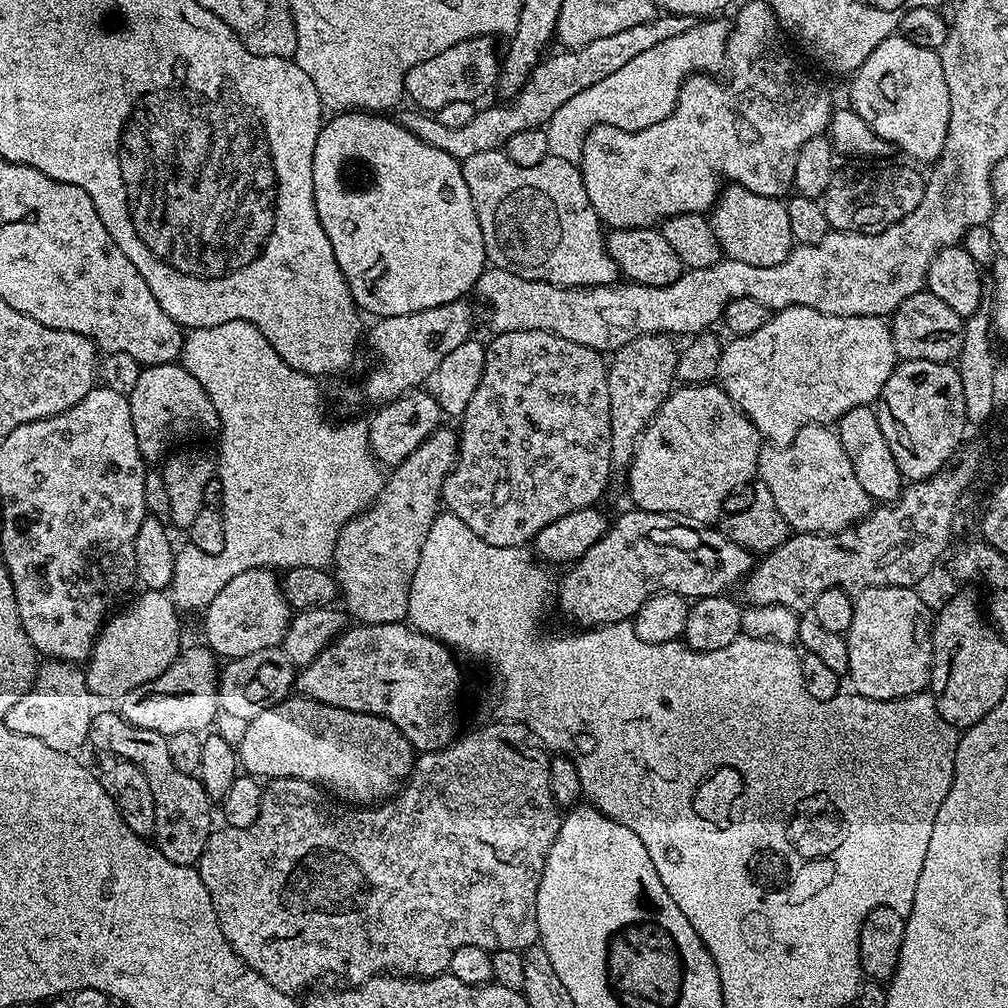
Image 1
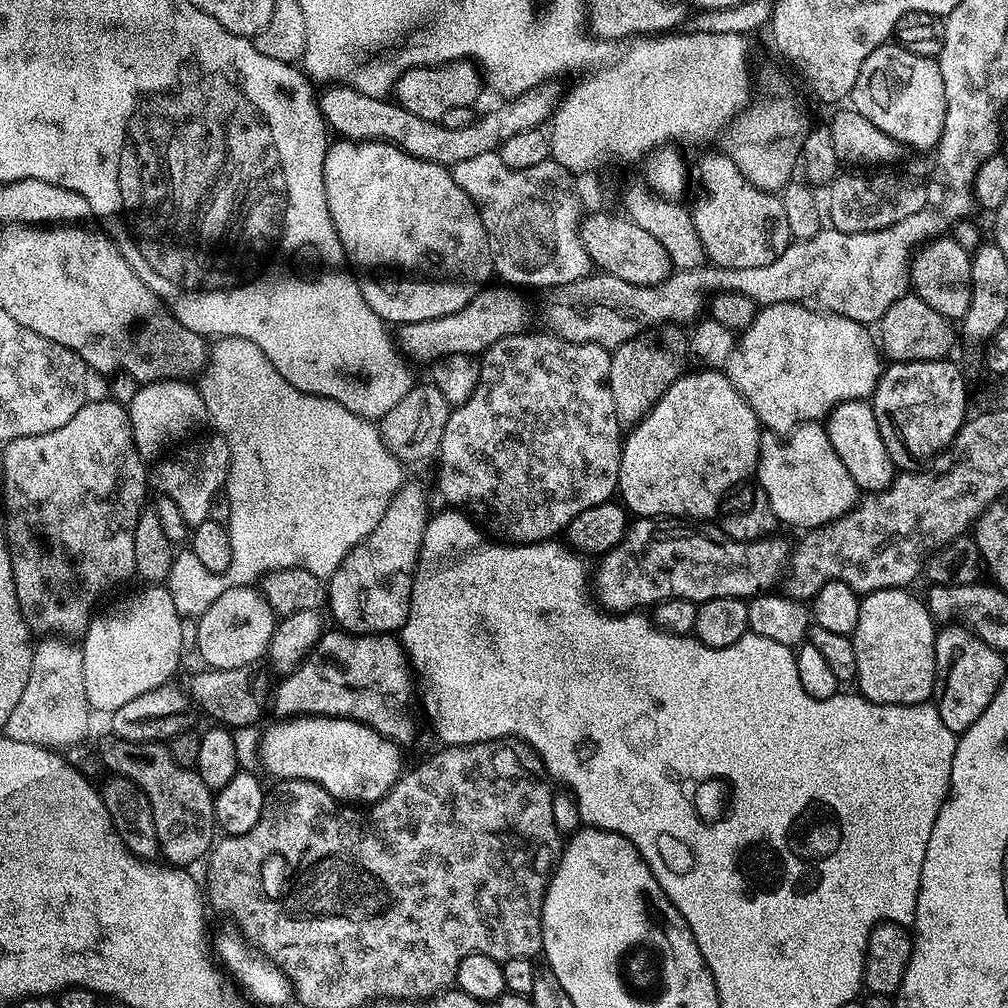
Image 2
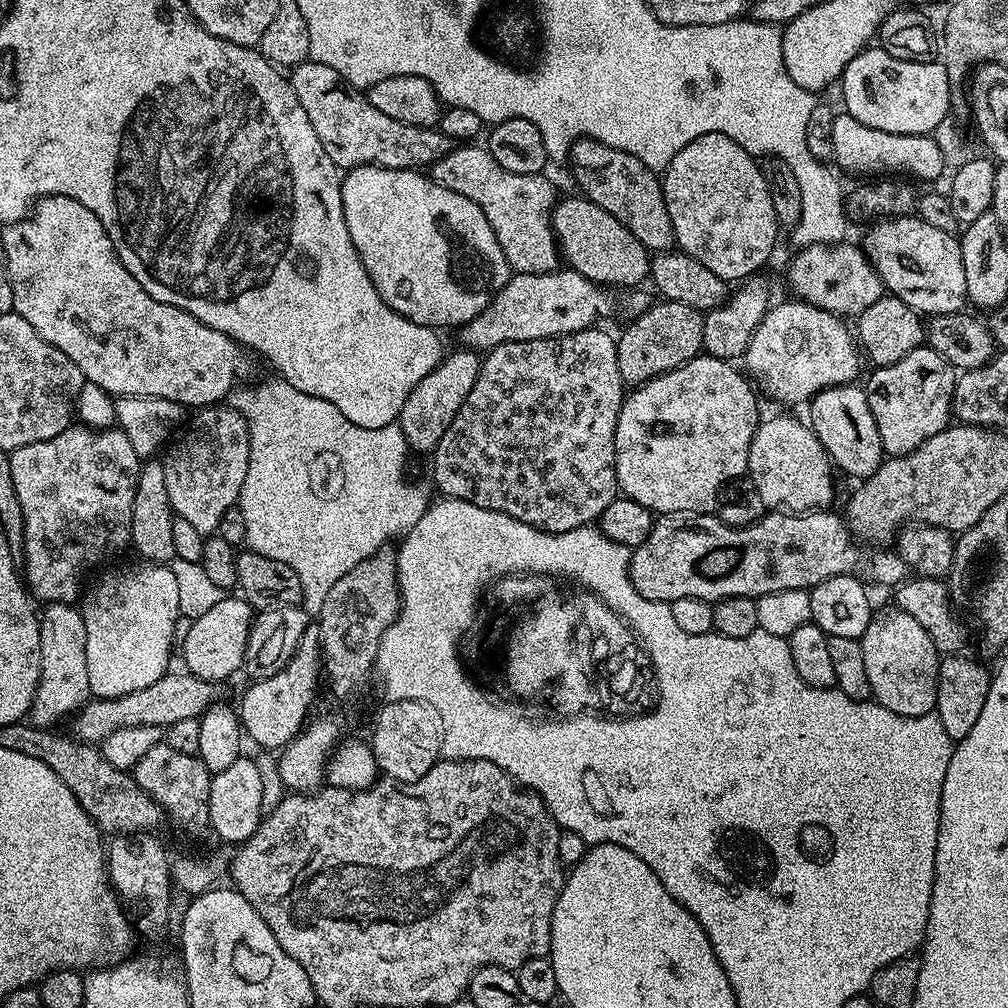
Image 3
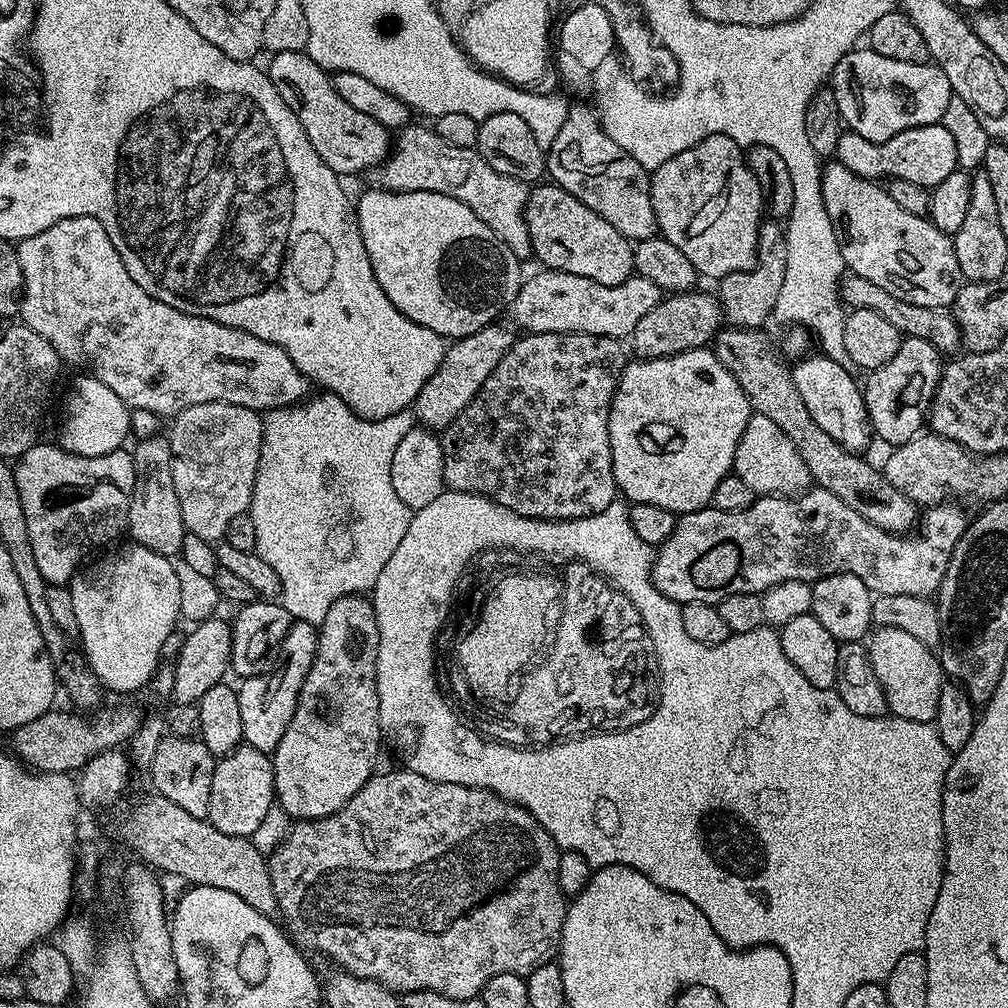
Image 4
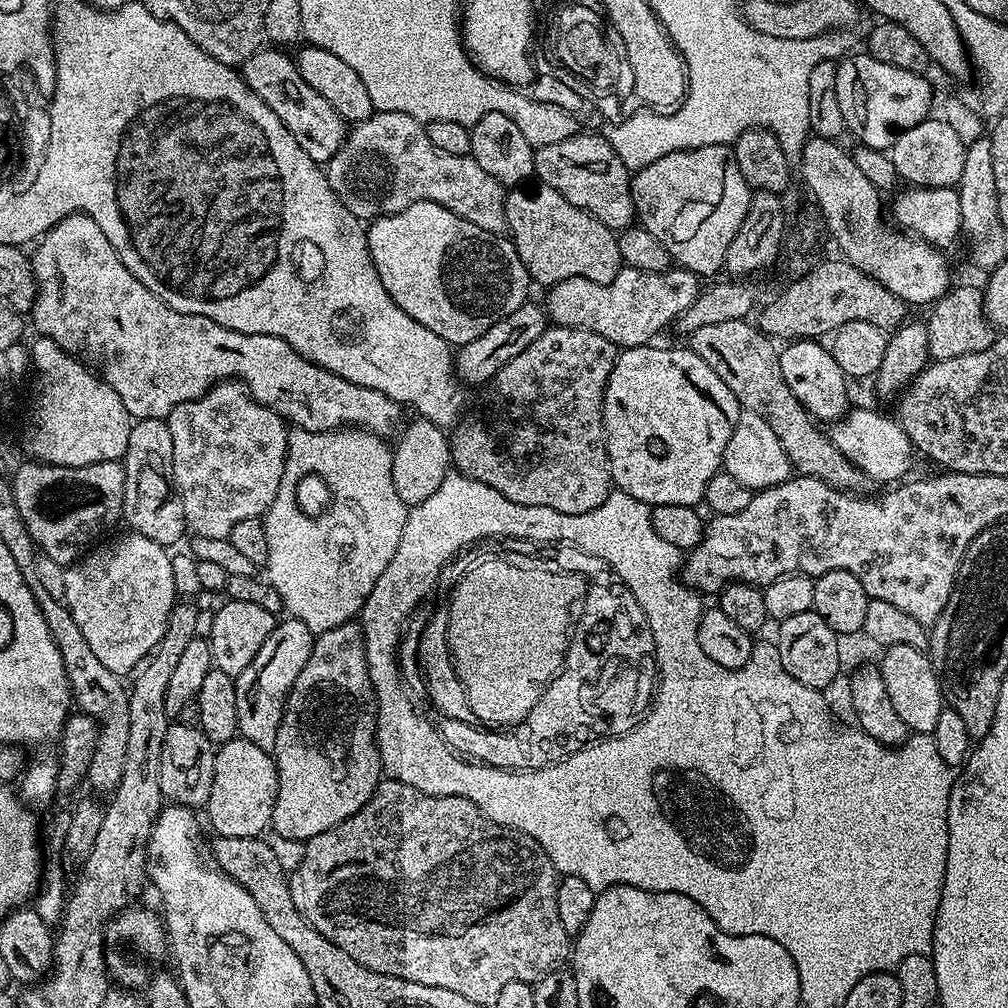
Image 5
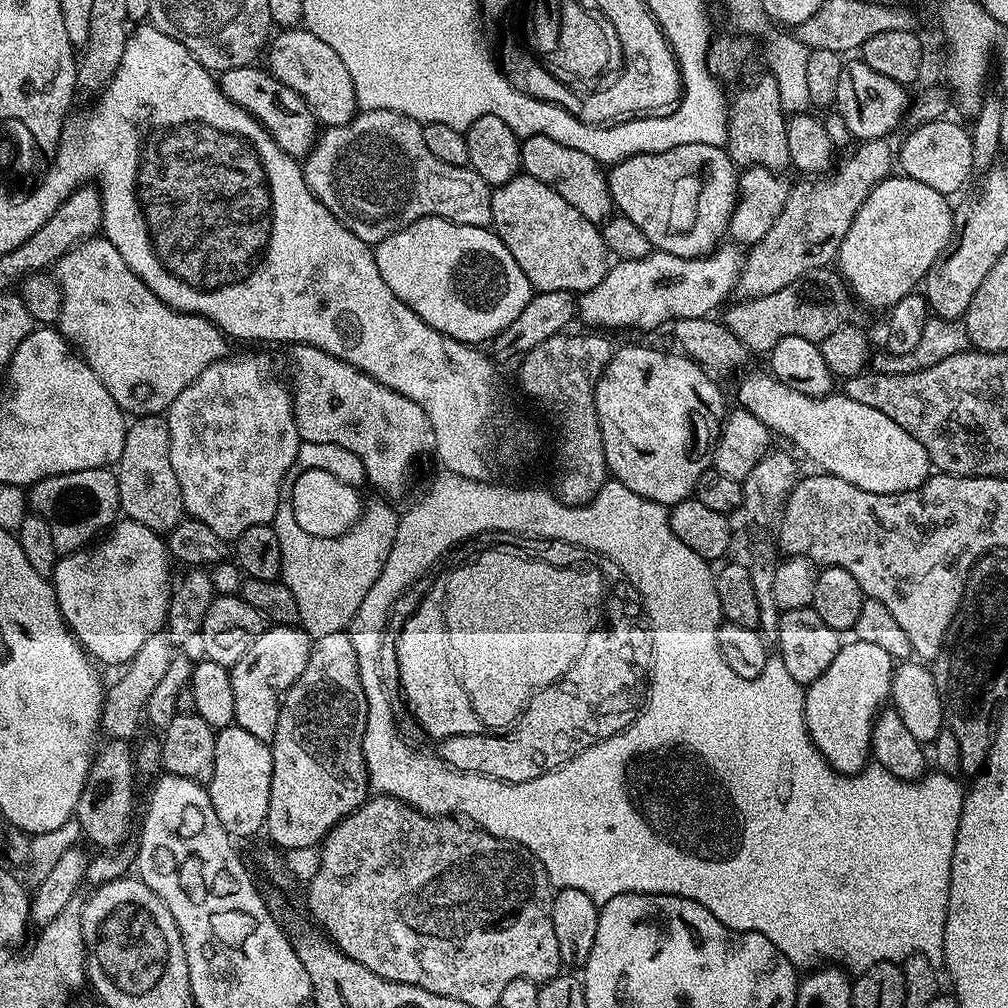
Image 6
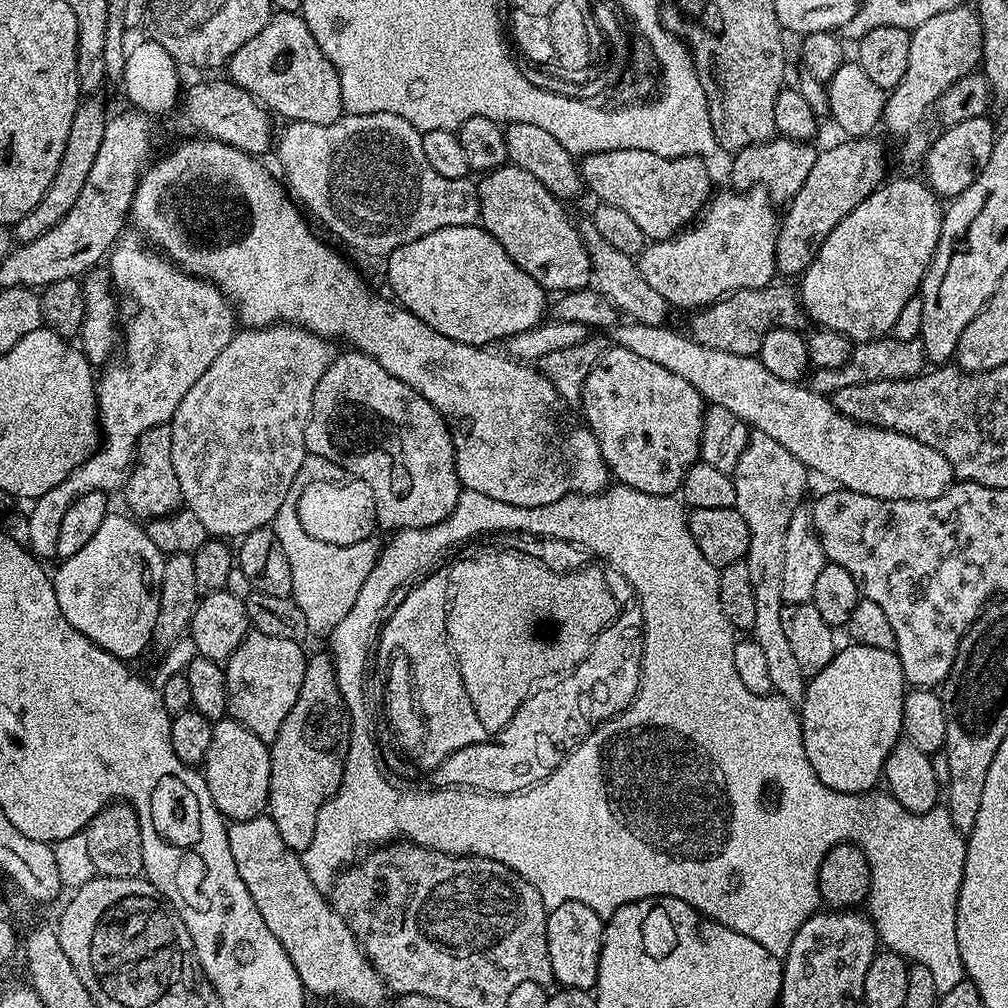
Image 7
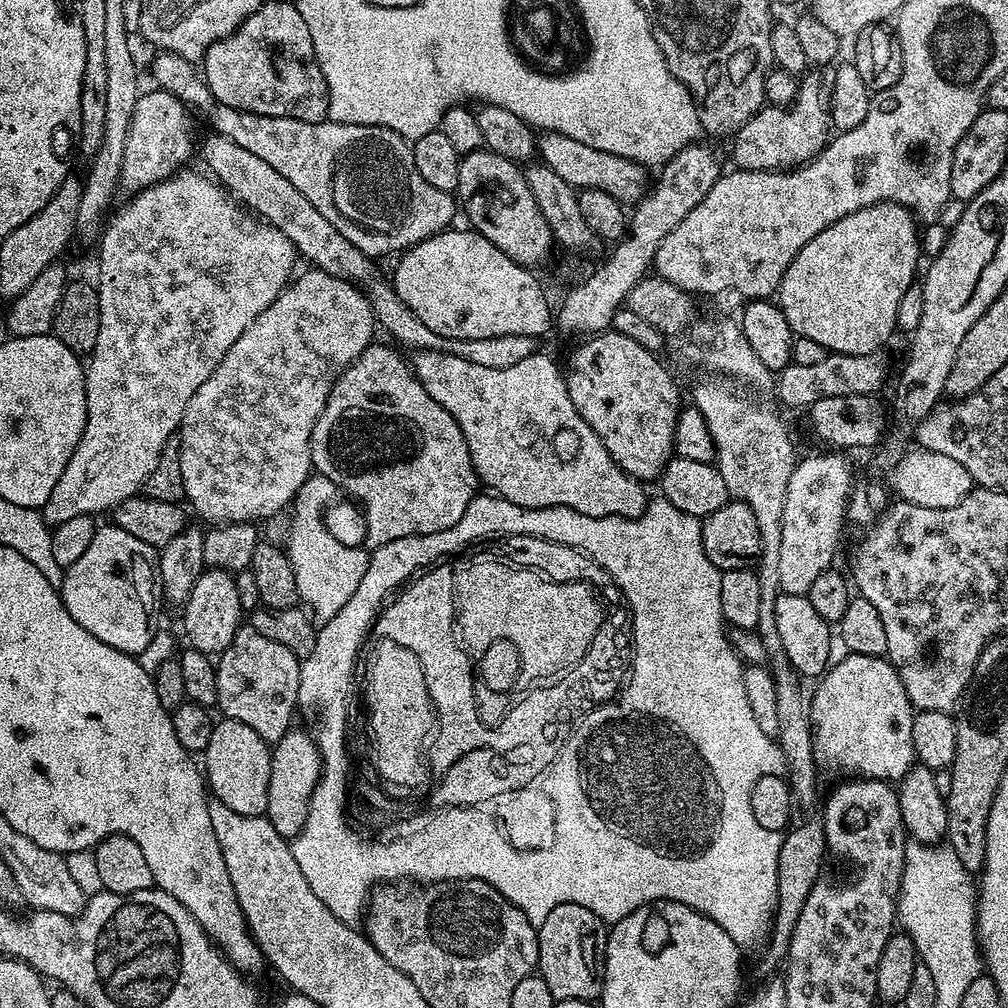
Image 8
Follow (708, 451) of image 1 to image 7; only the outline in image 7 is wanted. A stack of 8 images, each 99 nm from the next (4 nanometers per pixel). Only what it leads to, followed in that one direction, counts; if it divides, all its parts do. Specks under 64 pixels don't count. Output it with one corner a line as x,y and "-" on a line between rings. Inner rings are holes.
609,347
600,355
600,361
593,366
586,378
582,397
583,408
583,423
594,434
594,438
602,450
602,458
606,462
609,473
619,483
630,486
634,490
642,490
646,494
671,496
683,485
684,475
690,470
690,466
700,460
700,435
704,429
706,401
698,390
694,390
694,386
690,386
690,382
686,382
686,378
678,378
678,374
670,374
670,370
666,370
666,366
657,366
655,362
649,362
647,358
638,358
638,354
630,354
630,350
626,350
625,348

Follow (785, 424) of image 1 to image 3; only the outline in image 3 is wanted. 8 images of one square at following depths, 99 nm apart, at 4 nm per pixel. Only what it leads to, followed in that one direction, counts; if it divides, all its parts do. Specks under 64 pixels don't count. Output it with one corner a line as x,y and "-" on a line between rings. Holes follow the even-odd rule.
799,298
791,299
785,304
773,303
769,307
762,322
758,322
758,326
746,346
742,364
747,375
755,381
763,395
765,392
766,395
773,396
774,399
781,400
784,404
800,404
803,400
804,403
811,401
812,397
818,395
823,388
853,383
860,372
862,356
854,343
854,336
849,325
847,328
844,325
847,323
841,317
834,312
823,312
813,304
805,304

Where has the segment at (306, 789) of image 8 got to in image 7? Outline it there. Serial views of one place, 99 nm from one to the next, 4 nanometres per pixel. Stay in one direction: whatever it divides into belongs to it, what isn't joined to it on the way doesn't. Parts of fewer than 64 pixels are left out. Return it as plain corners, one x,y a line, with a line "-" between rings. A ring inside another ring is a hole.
327,651
307,657
306,674
302,678
302,690
298,690
298,702
294,702
278,738
270,745
270,790
267,815
272,817
282,842
301,853
314,838
314,826
318,822
318,810
340,788
344,763
348,753
348,739
352,721
348,719
348,707
344,705
338,690
336,671

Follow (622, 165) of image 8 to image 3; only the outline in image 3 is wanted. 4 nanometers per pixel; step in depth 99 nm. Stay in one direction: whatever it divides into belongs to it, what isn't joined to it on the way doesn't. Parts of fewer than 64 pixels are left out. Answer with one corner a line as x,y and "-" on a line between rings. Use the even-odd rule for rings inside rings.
711,132
694,138
669,162
662,172
662,187
666,214
670,214
672,229
676,235
675,247
690,258
702,262
706,270
714,270
725,282
744,282
755,277
756,272
772,256
776,248
778,225
774,214
774,202
770,202
770,190
757,157
747,152
734,138

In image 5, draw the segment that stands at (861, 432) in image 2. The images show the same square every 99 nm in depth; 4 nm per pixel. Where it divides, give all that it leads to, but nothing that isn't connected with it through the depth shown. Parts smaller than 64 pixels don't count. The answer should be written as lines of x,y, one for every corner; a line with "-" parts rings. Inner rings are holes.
801,338
785,343
779,349
782,378
786,378
786,386
794,390
794,398
802,402
802,406
817,421
835,422
849,411
848,384
849,377
845,376
842,366
834,362
831,347
824,348
819,339

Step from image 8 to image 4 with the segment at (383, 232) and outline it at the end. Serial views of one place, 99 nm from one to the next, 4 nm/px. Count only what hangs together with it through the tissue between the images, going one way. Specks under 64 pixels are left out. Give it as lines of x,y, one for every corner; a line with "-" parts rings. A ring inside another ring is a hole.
412,122
399,129
397,136
400,137
397,140
395,137
394,147
389,151
387,160
375,169
375,183
379,187
390,192
437,192
450,198
458,198
458,202
466,202
466,206
470,206
470,210
474,210
474,214
478,214
478,218
482,218
482,222
486,222
486,226
490,226
490,230
498,234
500,241
514,255
521,258
529,255
530,245
524,221
524,208
528,205
530,188
525,181
498,174
498,170
494,170
494,166
490,166
490,162
486,162
486,158
482,158
475,148
459,148
442,142
442,138
438,138
438,134
431,127
419,128

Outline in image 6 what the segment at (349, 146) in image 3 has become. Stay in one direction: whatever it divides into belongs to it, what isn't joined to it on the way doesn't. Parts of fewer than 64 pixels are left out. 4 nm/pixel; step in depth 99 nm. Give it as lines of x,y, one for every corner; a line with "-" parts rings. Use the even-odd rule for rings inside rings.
249,66
219,73
218,83
227,100
233,100
242,110
264,125
264,129
278,142
286,154
297,158
307,156
318,135
318,121
310,106
290,86
274,78
267,67

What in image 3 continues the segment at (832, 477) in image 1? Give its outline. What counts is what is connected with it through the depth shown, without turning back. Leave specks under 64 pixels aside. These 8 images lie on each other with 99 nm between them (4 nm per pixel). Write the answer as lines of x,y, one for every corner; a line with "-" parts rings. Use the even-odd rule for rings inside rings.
772,416
761,419
750,442
747,479
758,486
765,509
783,506
790,512
815,512
829,507
836,484
832,481
834,465
828,458
822,442
811,427
792,416

